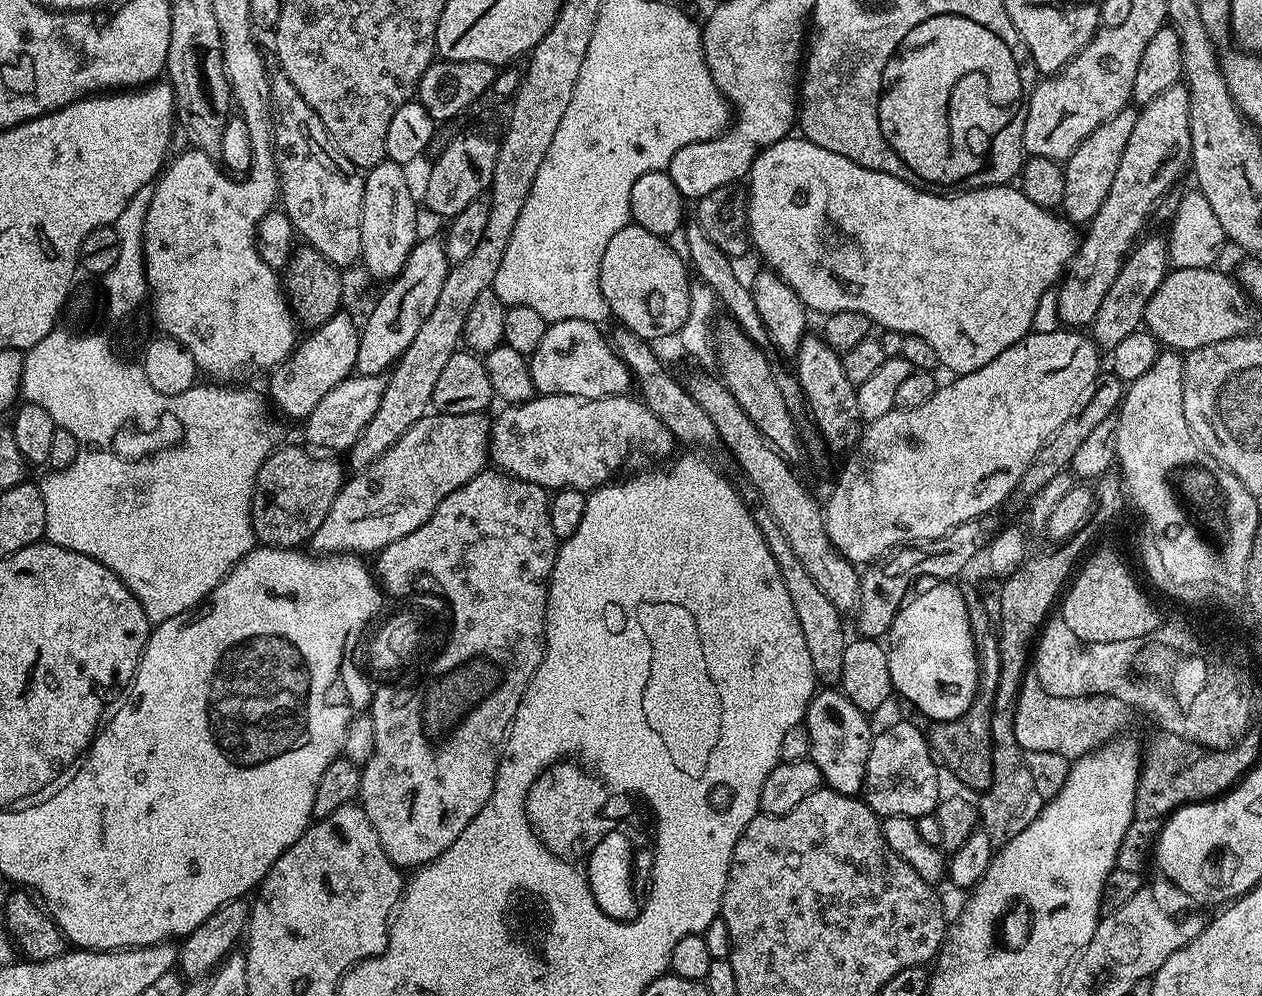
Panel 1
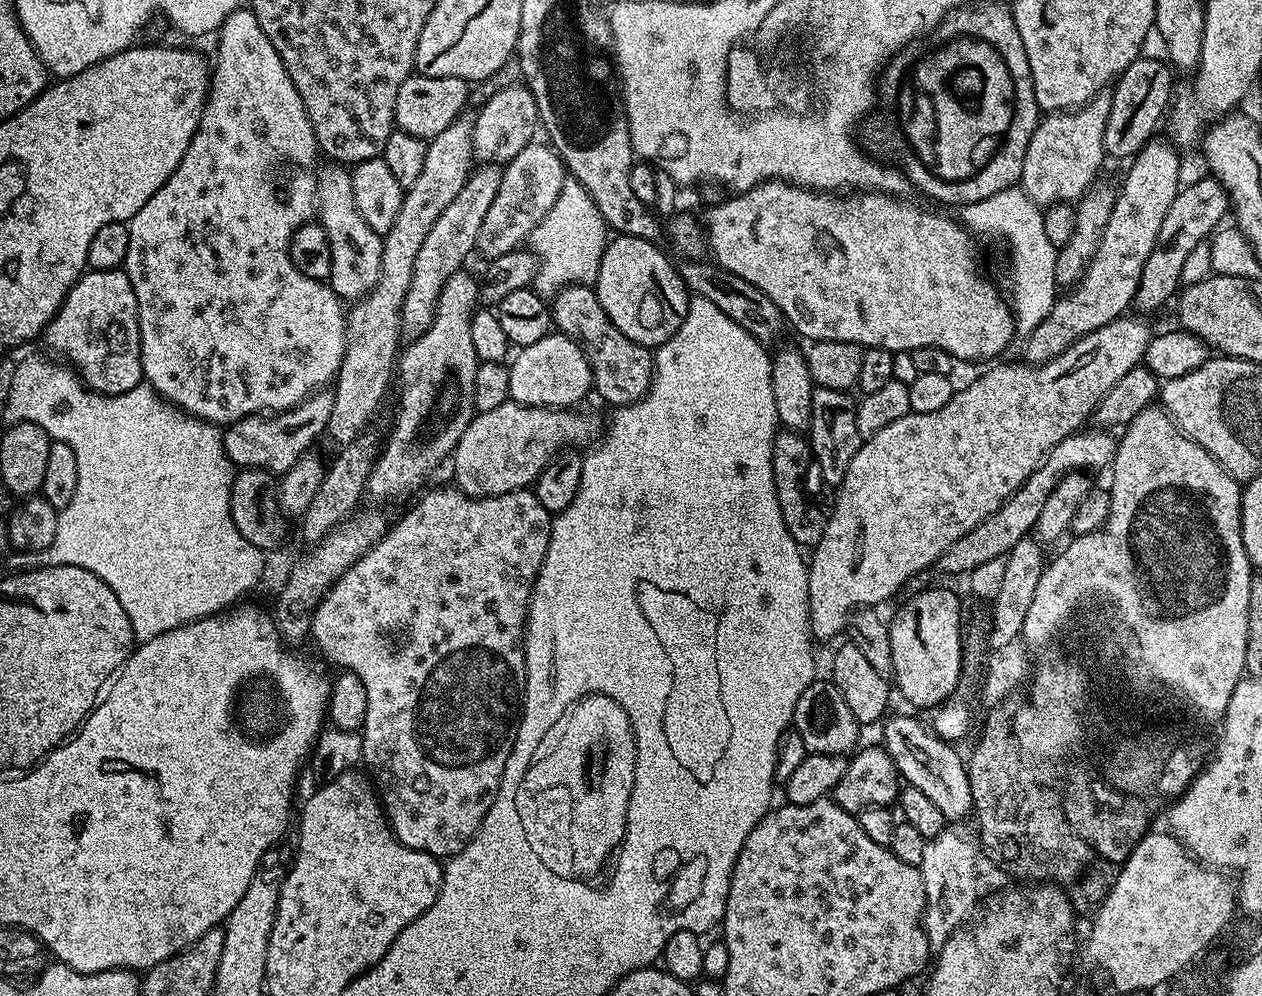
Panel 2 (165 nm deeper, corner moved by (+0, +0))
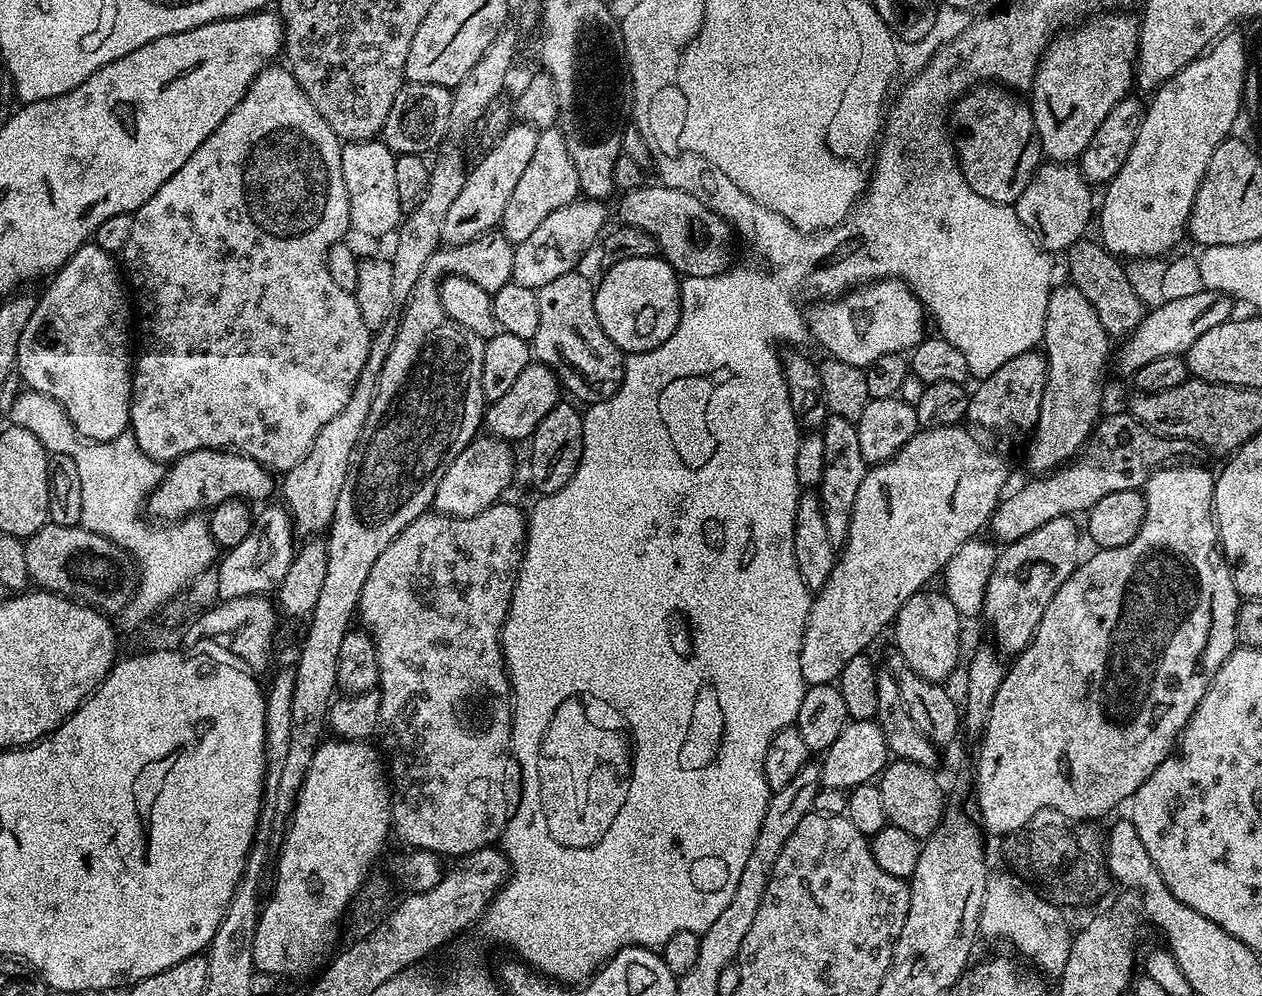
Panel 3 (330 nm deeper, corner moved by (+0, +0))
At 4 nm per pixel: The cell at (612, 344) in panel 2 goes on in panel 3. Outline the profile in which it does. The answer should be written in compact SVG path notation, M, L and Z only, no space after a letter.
M583 271L567 272L562 274L562 278L554 278L554 282L546 282L536 293L538 298L538 330L532 335L530 341L534 356L541 364L555 371L563 391L568 392L577 401L585 400L585 405L591 406L608 400L618 391L620 384L624 381L625 353L620 351L620 347L608 337L606 330L596 317L594 310L594 298L596 289L593 281L588 281L582 274Z

